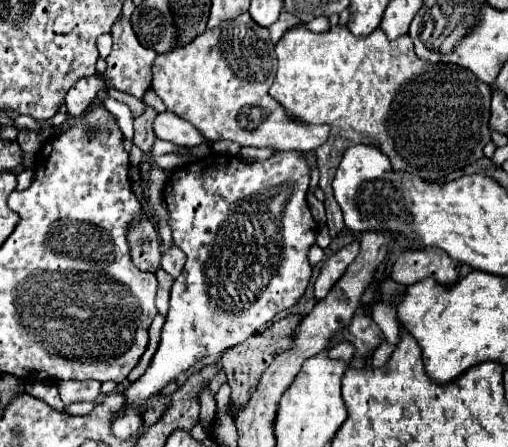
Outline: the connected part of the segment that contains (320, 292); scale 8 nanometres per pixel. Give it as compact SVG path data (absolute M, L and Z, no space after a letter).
M352 241L350 245L344 245L340 251L336 251L320 269L320 275L314 283L314 295L316 299L322 299L324 295L328 295L328 291L332 289L332 285L344 275L346 267L354 261L354 257L358 255L358 243Z

